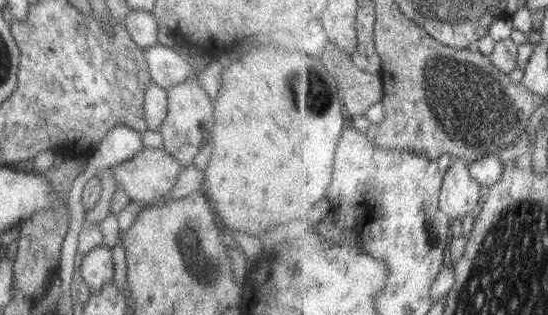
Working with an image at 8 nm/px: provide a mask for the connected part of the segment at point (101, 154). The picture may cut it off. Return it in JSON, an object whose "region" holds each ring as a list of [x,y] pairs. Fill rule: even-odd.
{"region":[[[115,125],[109,129],[103,138],[94,145],[94,152],[88,157],[85,168],[73,179],[70,189],[67,191],[67,211],[85,211],[81,202],[81,187],[95,176],[97,171],[108,169],[116,164],[125,162],[127,159],[134,157],[143,148],[140,134],[125,125]]]}

